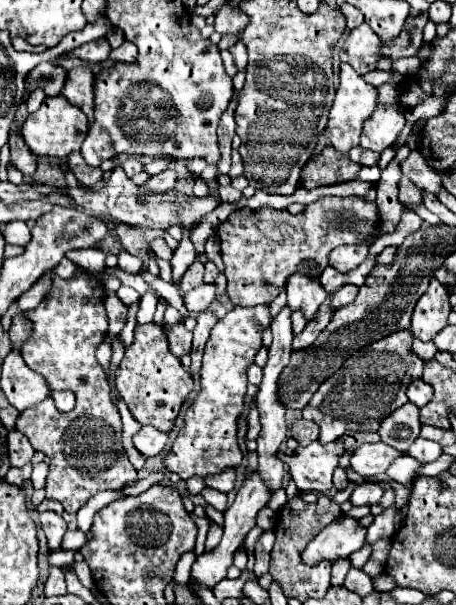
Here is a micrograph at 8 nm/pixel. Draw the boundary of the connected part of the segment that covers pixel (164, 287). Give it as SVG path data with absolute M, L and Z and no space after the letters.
M141 272L141 276L143 276L143 280L151 286L151 288L155 288L171 306L175 306L181 314L187 314L185 312L185 308L183 308L183 302L181 302L181 296L177 294L177 288L173 286L173 284L169 284L169 282L163 282L161 278L155 278L155 276L151 276L149 272Z

